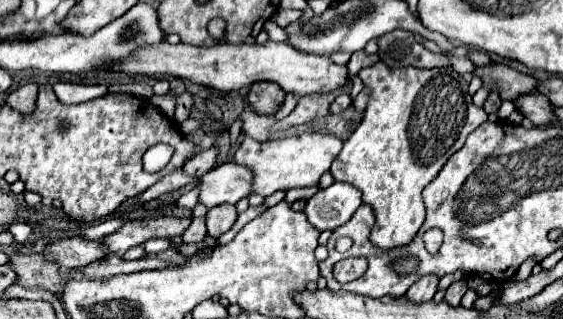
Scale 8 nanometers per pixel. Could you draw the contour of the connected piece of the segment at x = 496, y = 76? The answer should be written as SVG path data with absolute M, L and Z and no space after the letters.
M500 63L476 67L474 77L480 77L488 91L494 91L500 95L500 99L508 99L508 101L516 99L522 93L532 93L538 83L532 75L520 73L508 65L500 65Z

